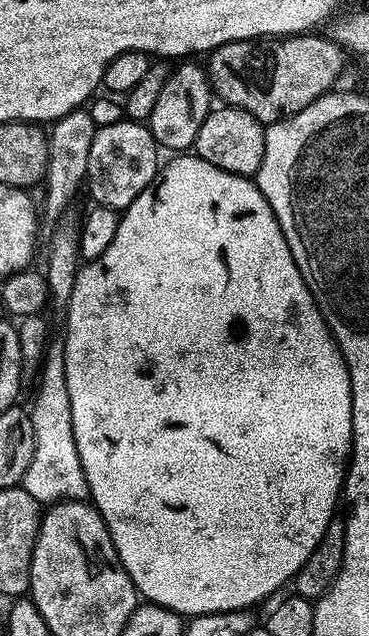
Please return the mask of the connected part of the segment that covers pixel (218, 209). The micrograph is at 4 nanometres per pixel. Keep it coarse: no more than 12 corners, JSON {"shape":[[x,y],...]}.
{"shape":[[177,157],[65,378],[138,594],[288,586],[345,356],[250,178]]}

